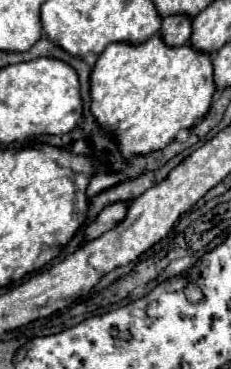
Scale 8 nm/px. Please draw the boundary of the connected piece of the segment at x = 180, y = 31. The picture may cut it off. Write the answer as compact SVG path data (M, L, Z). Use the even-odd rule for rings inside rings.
M168 16L162 20L160 36L168 46L184 46L188 44L192 34L192 20L186 16Z

